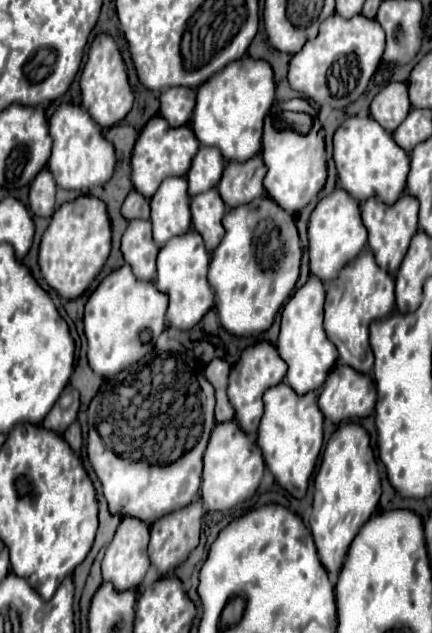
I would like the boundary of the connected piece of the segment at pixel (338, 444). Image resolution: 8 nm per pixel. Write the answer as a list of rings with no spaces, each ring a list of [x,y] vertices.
[[[359,424],[339,426],[323,452],[323,462],[315,476],[313,518],[309,524],[311,534],[315,538],[315,546],[319,550],[319,558],[333,582],[337,580],[343,568],[349,546],[357,536],[359,528],[375,514],[379,498],[381,478],[369,444],[369,434]]]

